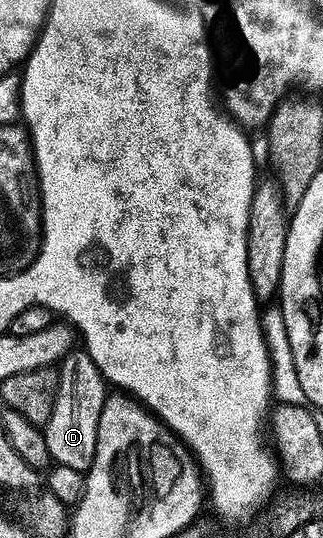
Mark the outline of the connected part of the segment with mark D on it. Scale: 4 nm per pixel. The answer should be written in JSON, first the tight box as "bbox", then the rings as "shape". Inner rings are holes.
{"bbox":[45,351,109,475],"shape":[[[86,351],[71,353],[64,359],[59,373],[57,369],[57,388],[53,396],[56,406],[53,407],[52,418],[45,426],[49,455],[56,466],[72,468],[86,475],[93,467],[94,456],[97,455],[98,428],[109,396],[107,381]]]}

